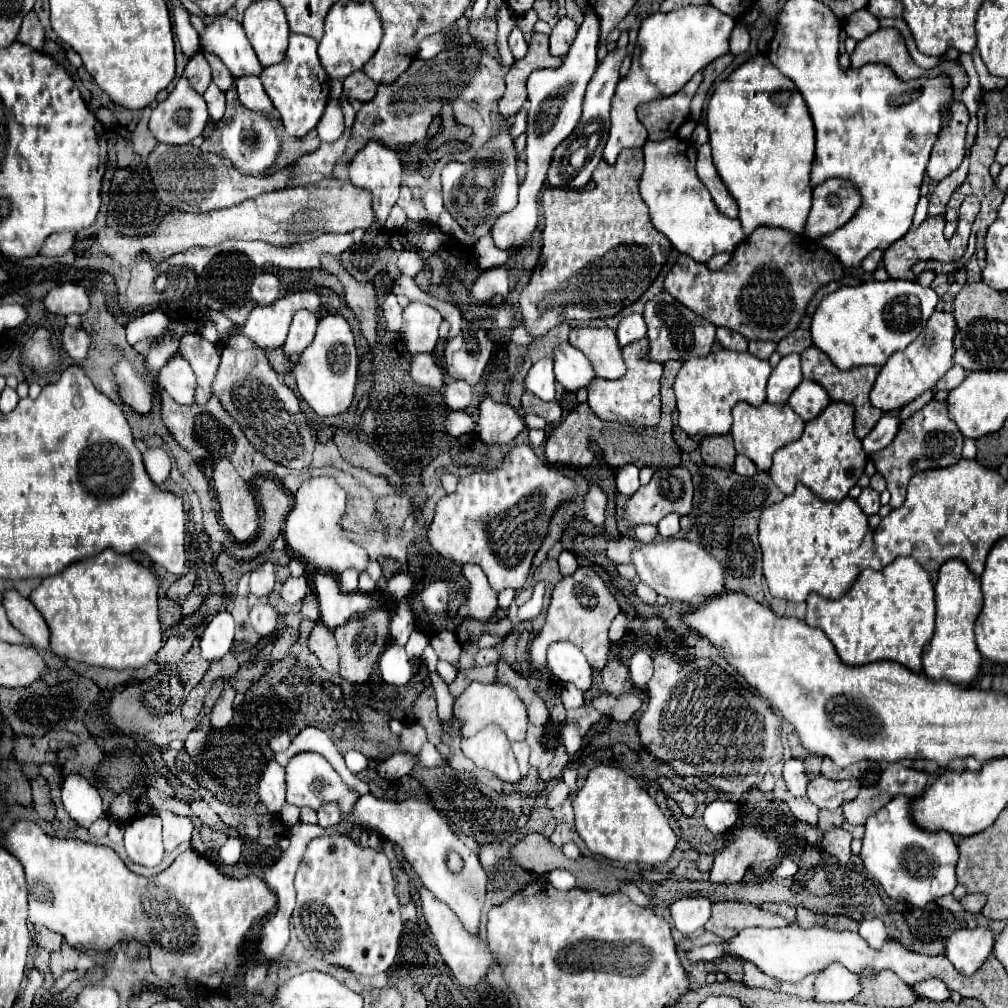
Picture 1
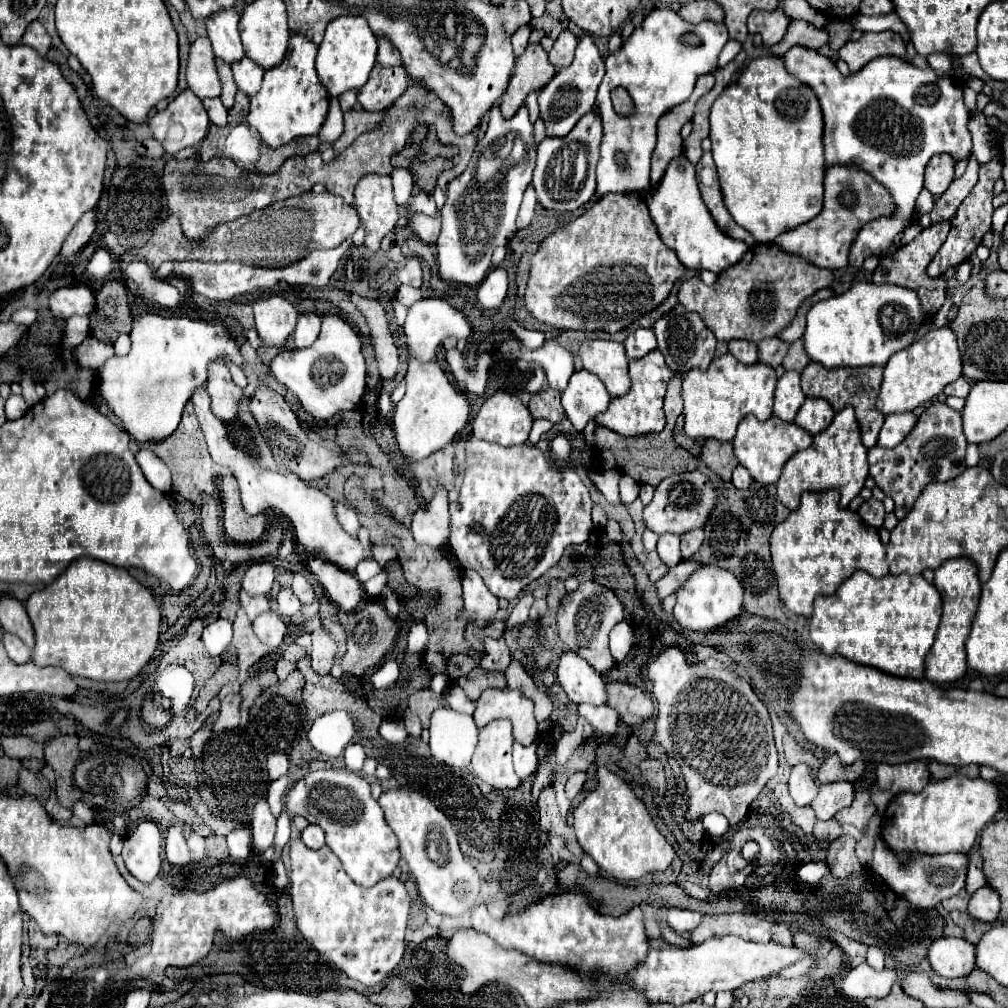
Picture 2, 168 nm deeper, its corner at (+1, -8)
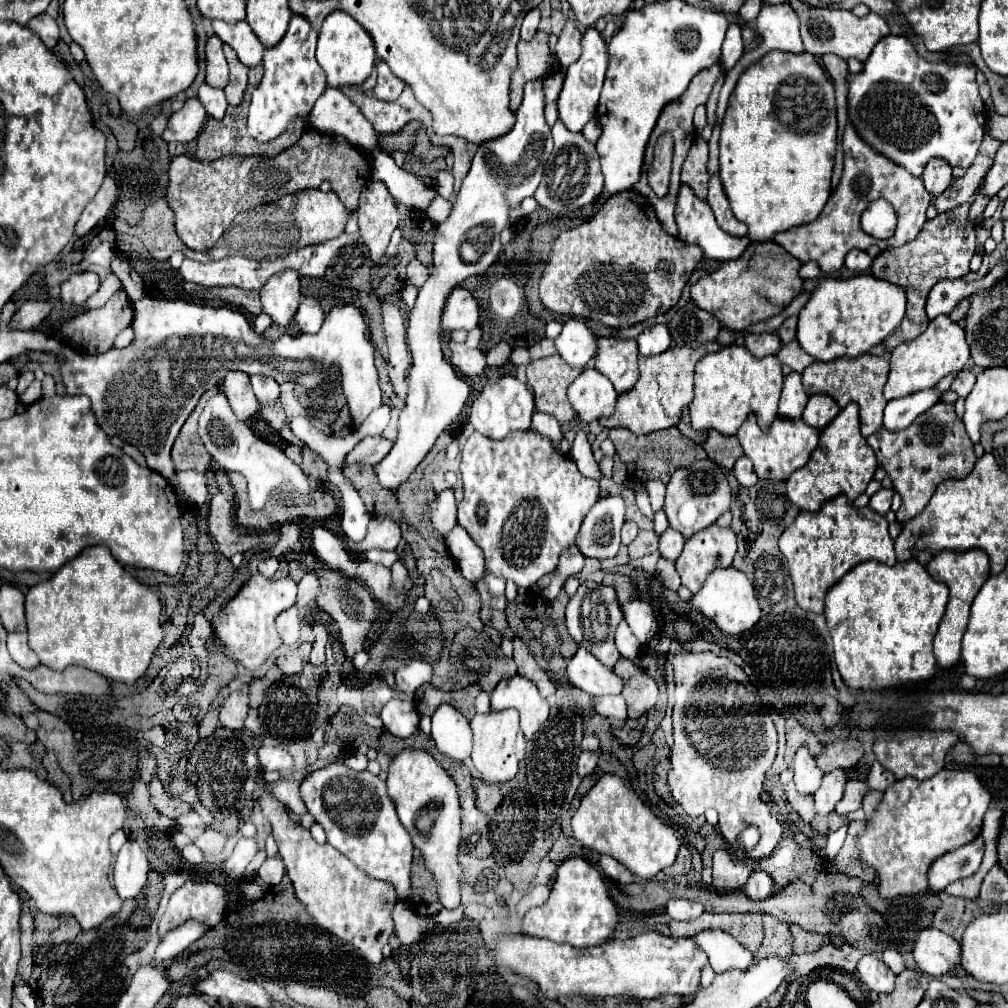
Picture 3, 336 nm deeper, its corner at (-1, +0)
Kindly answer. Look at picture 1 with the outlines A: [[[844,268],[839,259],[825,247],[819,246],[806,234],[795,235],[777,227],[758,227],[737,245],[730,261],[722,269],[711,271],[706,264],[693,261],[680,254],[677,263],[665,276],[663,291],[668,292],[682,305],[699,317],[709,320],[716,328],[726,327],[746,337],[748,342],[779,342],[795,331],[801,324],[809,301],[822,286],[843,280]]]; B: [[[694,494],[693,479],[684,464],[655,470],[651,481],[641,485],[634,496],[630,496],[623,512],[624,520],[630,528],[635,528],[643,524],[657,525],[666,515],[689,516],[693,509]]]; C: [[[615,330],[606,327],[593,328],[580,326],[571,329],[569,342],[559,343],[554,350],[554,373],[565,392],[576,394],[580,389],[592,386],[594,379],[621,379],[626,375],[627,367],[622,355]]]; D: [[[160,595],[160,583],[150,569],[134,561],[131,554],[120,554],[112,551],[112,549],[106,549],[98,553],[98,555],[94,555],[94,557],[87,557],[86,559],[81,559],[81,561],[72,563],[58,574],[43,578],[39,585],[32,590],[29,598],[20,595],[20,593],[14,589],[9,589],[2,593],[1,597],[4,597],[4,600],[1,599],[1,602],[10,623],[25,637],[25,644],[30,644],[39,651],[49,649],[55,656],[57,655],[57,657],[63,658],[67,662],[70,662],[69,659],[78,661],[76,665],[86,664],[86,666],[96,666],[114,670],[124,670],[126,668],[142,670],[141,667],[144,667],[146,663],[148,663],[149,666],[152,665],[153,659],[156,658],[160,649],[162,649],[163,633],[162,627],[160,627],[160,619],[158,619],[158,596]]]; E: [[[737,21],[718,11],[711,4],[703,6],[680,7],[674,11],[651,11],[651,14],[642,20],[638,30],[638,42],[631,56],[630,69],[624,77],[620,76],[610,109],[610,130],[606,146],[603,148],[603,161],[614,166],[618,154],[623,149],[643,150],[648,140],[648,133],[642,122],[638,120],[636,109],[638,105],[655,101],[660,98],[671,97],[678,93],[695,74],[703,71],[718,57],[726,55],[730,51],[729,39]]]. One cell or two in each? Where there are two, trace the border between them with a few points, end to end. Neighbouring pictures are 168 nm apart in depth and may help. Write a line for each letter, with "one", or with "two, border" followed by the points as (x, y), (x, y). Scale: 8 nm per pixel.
A: one
B: one
C: two, border (568, 342), (575, 346), (589, 360), (597, 377)
D: two, border (29, 597), (29, 600), (46, 623), (49, 631), (49, 648)
E: one

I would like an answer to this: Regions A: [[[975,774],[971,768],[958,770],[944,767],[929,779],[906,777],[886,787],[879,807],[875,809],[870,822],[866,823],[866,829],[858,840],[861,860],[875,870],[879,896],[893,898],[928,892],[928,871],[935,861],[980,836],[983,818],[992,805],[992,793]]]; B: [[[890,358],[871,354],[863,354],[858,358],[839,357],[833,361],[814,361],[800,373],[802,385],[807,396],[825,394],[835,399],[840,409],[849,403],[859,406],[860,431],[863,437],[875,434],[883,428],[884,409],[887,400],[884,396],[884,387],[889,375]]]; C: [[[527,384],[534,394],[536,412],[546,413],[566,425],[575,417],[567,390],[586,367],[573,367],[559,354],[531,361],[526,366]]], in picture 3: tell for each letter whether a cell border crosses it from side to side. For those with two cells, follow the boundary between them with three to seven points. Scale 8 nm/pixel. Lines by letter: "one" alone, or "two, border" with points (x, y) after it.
A: one
B: one
C: one

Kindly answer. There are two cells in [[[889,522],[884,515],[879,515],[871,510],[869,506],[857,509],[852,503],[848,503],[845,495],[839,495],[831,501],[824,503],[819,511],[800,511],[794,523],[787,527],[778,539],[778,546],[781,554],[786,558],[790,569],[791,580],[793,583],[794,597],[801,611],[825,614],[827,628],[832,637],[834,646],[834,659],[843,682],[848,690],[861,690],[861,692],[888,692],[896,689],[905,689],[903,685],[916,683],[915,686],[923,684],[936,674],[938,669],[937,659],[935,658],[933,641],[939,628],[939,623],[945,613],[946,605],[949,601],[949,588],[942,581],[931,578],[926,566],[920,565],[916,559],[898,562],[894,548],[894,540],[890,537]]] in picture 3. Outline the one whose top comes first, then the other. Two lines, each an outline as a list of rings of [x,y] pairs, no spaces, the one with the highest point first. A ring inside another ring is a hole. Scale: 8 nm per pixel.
[[[839,495],[824,503],[819,511],[800,511],[794,523],[787,527],[778,539],[781,554],[786,558],[793,583],[794,597],[801,611],[824,614],[825,596],[830,587],[840,581],[849,570],[864,561],[878,561],[893,566],[898,562],[894,548],[894,540],[890,537],[889,522],[884,515],[879,515],[869,506],[857,509],[848,503],[845,495]]]
[[[907,559],[907,561],[897,562],[893,566],[884,565],[884,563],[870,560],[864,561],[864,563],[859,563],[859,565],[856,565],[853,569],[849,570],[840,581],[837,581],[837,583],[827,591],[824,610],[827,628],[832,637],[834,646],[834,659],[846,688],[850,691],[861,690],[861,692],[888,692],[895,691],[896,689],[903,690],[905,689],[903,685],[907,685],[907,683],[916,683],[915,686],[918,686],[932,679],[939,667],[937,659],[935,658],[933,641],[937,634],[939,623],[945,613],[948,601],[949,588],[947,588],[947,584],[931,578],[927,572],[926,566],[920,565],[916,559]]]

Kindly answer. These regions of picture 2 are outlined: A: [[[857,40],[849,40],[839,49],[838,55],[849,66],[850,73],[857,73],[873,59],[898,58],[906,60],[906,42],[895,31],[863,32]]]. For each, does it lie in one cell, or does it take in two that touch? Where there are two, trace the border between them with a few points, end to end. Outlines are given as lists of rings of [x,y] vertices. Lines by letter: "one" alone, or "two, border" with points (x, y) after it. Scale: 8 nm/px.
A: one

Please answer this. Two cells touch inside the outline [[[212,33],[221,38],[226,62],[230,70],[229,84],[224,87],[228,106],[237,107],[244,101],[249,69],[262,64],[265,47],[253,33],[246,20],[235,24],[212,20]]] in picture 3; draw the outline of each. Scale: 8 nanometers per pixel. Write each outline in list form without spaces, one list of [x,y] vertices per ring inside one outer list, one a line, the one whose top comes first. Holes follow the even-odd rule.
[[[212,20],[212,33],[221,38],[224,44],[231,46],[237,53],[241,63],[246,67],[254,68],[262,64],[265,47],[253,33],[246,20],[235,24],[224,23],[221,20]]]
[[[224,44],[222,49],[230,70],[230,81],[224,87],[224,92],[228,106],[237,107],[244,101],[250,68],[241,63],[237,53],[235,53],[235,50],[231,46]]]

